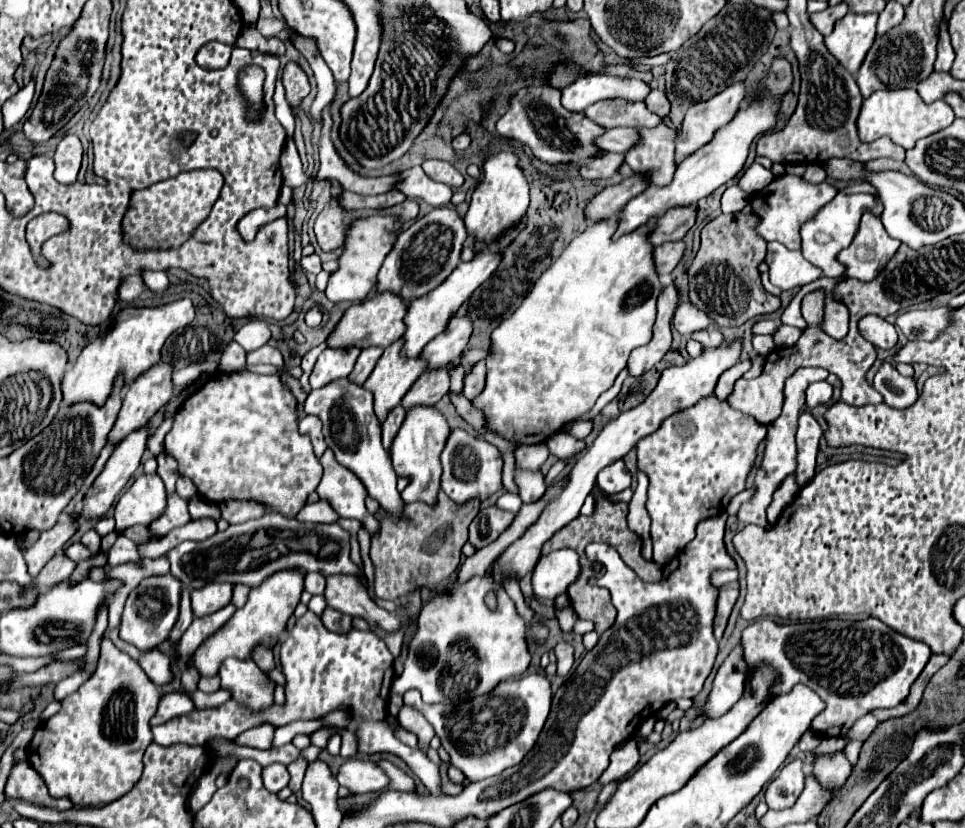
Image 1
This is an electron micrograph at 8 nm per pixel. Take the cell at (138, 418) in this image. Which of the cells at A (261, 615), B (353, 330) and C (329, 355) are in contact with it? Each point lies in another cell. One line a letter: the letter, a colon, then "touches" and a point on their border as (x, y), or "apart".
A: apart
B: apart
C: apart

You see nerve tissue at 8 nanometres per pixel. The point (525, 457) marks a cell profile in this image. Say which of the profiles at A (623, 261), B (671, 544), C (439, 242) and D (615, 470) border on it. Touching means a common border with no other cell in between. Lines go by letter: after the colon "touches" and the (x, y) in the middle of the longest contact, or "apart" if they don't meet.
A: touches (532, 444)
B: apart
C: apart
D: apart

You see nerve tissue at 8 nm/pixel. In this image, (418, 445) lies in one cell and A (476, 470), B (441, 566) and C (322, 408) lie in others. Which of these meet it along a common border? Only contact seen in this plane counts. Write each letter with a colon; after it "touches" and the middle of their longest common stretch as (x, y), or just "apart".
A: touches (440, 460)
B: touches (426, 502)
C: touches (392, 464)

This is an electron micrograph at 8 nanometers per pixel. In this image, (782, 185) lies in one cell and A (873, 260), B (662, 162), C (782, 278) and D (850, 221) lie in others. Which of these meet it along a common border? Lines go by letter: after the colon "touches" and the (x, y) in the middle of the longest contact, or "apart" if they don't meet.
A: apart
B: apart
C: touches (783, 246)
D: touches (812, 217)

